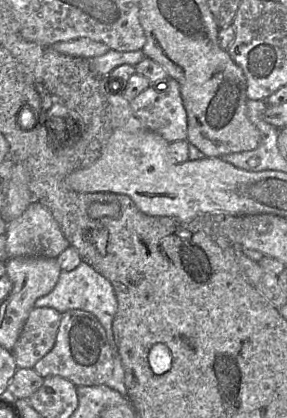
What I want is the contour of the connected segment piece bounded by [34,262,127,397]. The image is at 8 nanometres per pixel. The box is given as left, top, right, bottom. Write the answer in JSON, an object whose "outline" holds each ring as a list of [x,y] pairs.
{"outline":[[[81,262],[72,271],[69,272],[62,271],[53,290],[47,295],[38,298],[34,303],[34,307],[53,308],[60,314],[72,309],[84,310],[93,314],[101,323],[106,332],[106,336],[111,345],[114,357],[113,372],[110,379],[106,382],[106,385],[118,391],[123,397],[127,397],[127,391],[124,384],[124,369],[121,362],[121,358],[115,346],[113,331],[112,331],[112,323],[115,314],[117,312],[118,303],[113,286],[105,277],[96,272],[87,263]]]}

